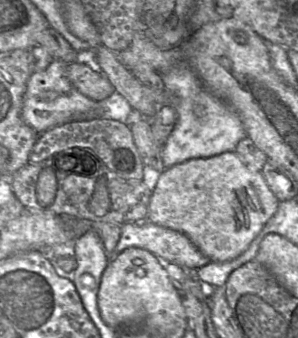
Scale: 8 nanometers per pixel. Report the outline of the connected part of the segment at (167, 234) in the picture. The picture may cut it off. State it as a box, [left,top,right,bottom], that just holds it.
[109,219,211,272]

